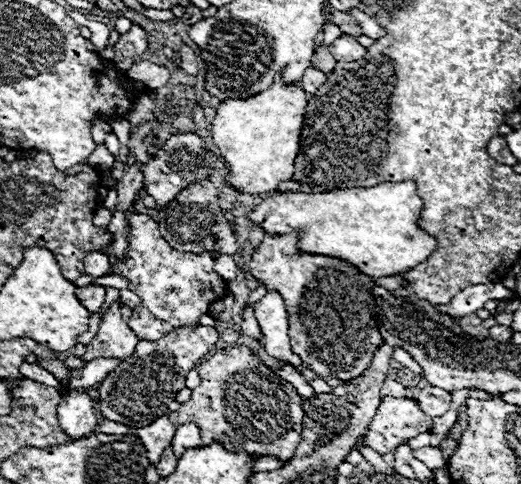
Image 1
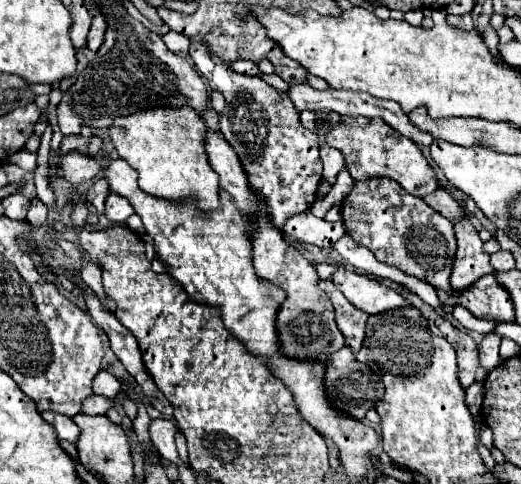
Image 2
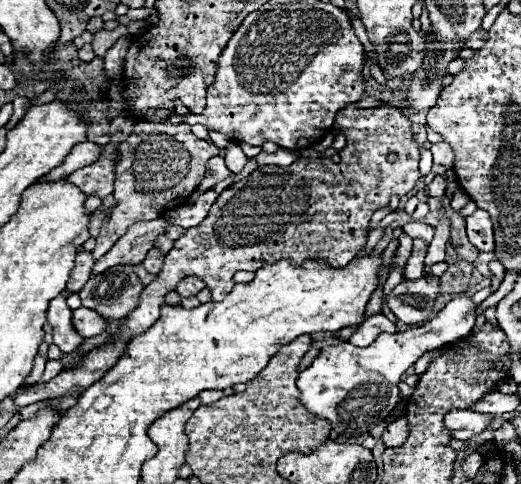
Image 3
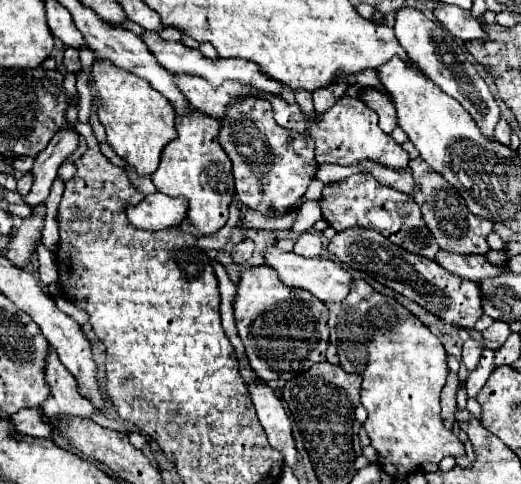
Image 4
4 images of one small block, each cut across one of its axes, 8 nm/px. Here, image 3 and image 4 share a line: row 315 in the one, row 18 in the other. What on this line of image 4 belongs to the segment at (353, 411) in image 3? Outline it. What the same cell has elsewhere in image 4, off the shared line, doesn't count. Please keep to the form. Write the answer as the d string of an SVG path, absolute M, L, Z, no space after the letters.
M452 4L438 6L434 10L434 16L442 26L450 30L450 34L454 34L460 40L482 40L488 36L486 30L482 28L482 22L478 22L468 10L460 6Z

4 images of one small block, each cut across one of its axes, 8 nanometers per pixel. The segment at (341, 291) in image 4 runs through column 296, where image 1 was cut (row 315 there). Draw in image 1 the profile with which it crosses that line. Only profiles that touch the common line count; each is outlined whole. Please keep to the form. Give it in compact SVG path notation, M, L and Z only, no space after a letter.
M270 290L262 300L256 302L254 316L262 328L264 342L260 346L278 360L290 360L290 338L288 338L288 314L284 298Z

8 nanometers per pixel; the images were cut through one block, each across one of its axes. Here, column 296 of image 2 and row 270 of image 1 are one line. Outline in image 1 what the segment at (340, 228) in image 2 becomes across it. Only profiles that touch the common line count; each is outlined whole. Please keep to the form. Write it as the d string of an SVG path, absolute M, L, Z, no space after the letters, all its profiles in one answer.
M218 256L214 268L216 268L216 274L218 274L218 276L224 276L224 280L230 280L230 282L232 282L232 280L238 276L238 272L240 272L240 268L238 268L238 264L234 262L232 256Z

